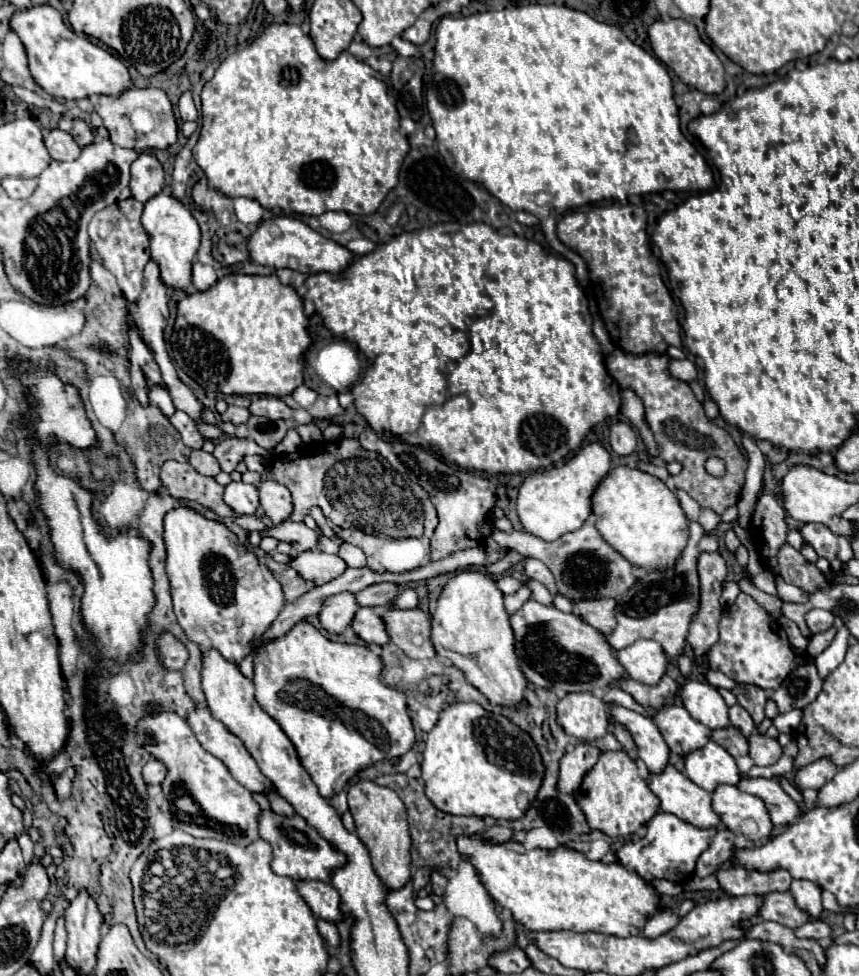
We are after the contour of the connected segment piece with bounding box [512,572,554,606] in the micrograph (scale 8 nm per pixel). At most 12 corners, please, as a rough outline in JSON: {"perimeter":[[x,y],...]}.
{"perimeter":[[512,572],[532,590],[532,600],[552,606],[554,596],[544,584],[526,580],[524,574]]}

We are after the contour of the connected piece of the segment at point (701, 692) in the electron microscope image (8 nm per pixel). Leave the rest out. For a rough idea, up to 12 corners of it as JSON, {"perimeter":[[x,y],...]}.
{"perimeter":[[688,680],[678,694],[706,728],[730,724],[726,702],[708,682]]}

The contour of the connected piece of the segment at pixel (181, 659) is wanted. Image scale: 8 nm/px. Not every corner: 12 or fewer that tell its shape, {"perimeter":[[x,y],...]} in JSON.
{"perimeter":[[170,632],[160,636],[160,660],[182,670],[188,652]]}

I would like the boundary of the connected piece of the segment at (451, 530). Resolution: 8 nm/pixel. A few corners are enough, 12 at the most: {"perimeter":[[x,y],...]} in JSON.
{"perimeter":[[372,428],[362,448],[430,494],[440,520],[430,558],[484,544],[496,502],[488,478]]}

